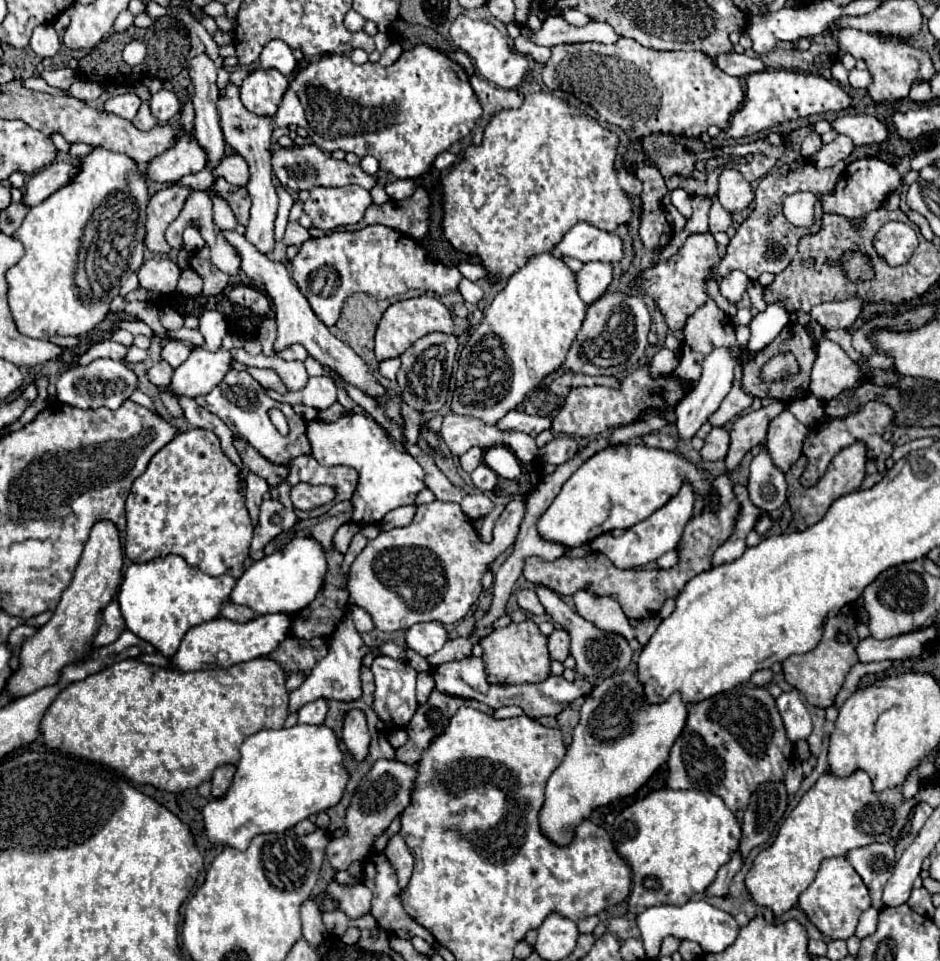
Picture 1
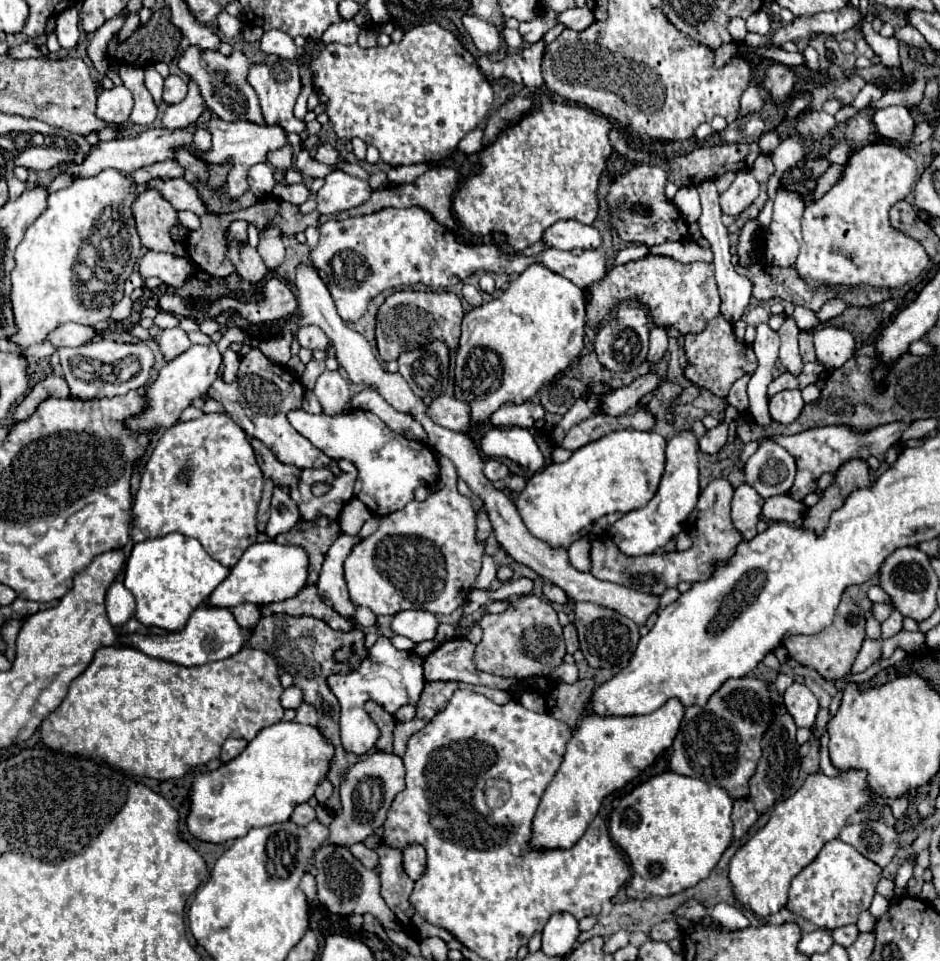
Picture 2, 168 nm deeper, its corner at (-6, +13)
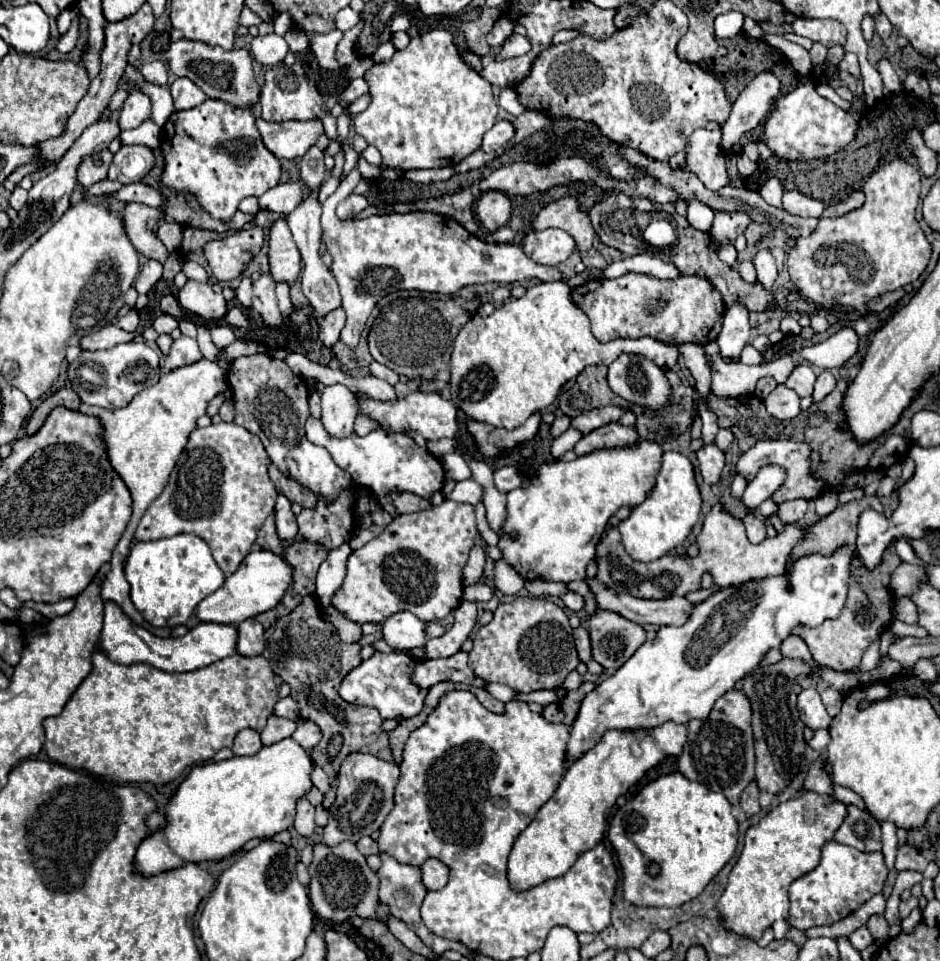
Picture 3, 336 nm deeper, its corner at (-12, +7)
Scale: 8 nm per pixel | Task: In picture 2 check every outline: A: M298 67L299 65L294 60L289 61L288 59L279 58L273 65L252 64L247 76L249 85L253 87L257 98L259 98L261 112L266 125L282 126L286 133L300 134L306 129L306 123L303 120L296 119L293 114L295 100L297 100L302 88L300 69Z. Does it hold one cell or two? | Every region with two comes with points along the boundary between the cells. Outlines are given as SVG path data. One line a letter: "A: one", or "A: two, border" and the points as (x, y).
A: one

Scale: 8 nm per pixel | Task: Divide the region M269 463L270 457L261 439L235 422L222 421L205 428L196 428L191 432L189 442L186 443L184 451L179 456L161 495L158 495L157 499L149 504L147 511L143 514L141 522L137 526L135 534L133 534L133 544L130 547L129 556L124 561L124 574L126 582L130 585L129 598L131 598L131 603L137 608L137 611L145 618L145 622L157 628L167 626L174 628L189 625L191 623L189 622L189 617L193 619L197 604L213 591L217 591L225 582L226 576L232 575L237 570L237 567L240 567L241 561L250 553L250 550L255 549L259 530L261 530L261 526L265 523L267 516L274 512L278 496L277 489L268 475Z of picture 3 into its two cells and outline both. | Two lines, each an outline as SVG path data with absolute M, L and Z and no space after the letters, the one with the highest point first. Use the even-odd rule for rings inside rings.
M222 421L194 429L161 495L149 504L143 514L133 534L133 542L153 541L179 533L197 535L207 543L223 574L232 575L250 550L255 549L261 526L267 516L274 512L278 492L268 475L269 463L270 457L261 439L235 422Z
M190 533L133 542L129 556L124 561L124 574L130 585L131 603L145 618L145 622L157 628L189 625L189 617L193 619L197 604L217 591L226 578L207 543Z

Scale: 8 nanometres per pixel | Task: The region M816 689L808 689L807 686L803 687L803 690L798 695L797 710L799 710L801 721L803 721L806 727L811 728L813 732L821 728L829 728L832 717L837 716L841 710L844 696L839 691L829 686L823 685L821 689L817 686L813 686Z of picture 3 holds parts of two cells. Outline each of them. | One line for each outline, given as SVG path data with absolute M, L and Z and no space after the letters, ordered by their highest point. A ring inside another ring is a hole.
M823 685L820 689L820 696L829 716L831 718L837 716L841 710L842 702L844 701L842 693L834 688Z
M807 686L803 687L803 690L798 695L797 710L799 710L801 721L803 721L806 727L811 728L813 732L821 728L829 728L832 718L825 710L824 704L820 696L820 689L817 686L813 686L816 689L808 689Z

